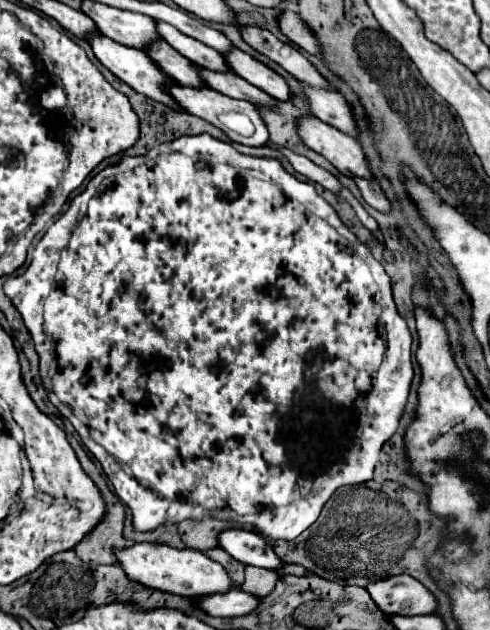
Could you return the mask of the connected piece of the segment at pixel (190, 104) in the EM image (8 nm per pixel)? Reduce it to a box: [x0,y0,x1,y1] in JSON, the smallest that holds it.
[171,86,269,146]

